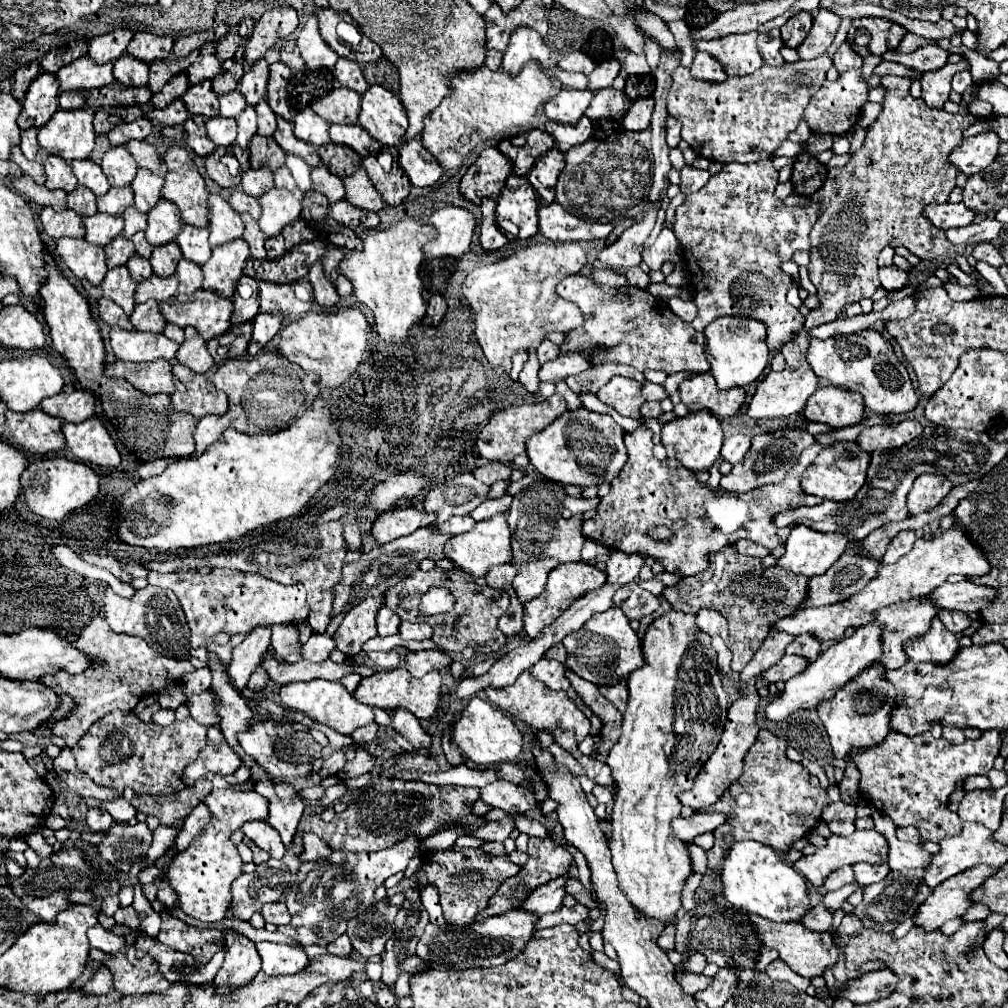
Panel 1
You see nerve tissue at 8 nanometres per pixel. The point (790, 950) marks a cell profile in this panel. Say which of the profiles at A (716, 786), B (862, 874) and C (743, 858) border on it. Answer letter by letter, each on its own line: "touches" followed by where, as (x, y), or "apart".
A: apart
B: apart
C: touches (768, 919)

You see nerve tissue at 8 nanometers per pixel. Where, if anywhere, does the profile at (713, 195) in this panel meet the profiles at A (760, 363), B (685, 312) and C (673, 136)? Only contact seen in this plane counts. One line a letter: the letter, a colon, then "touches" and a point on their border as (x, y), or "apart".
A: touches (745, 316)
B: touches (696, 311)
C: apart

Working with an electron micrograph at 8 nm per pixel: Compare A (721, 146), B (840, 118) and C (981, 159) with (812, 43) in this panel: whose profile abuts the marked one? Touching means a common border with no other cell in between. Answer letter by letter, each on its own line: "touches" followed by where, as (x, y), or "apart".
A: touches (813, 58)
B: apart
C: apart

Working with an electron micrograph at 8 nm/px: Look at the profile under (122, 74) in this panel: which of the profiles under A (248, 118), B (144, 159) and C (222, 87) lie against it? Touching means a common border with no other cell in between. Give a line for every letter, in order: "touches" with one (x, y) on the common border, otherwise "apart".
A: apart
B: apart
C: apart

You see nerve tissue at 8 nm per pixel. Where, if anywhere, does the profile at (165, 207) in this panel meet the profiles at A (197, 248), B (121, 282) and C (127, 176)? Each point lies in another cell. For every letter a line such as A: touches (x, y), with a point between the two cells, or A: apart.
A: touches (179, 231)
B: apart
C: apart

